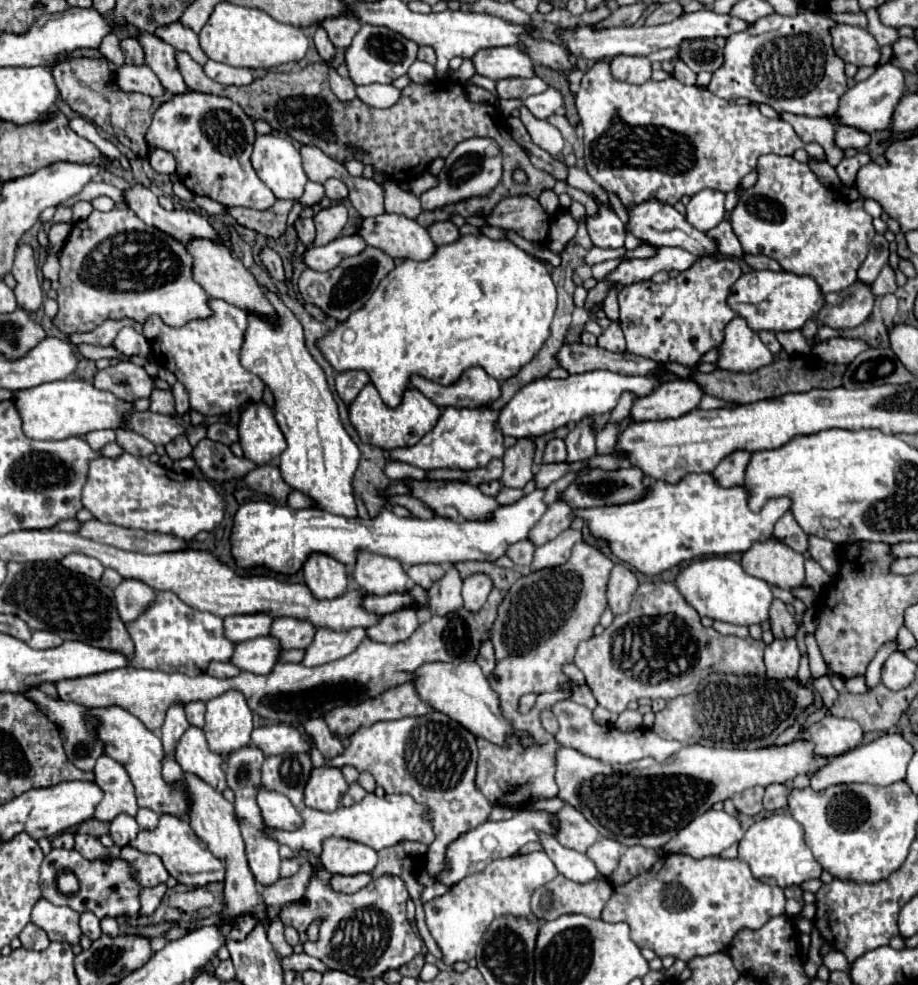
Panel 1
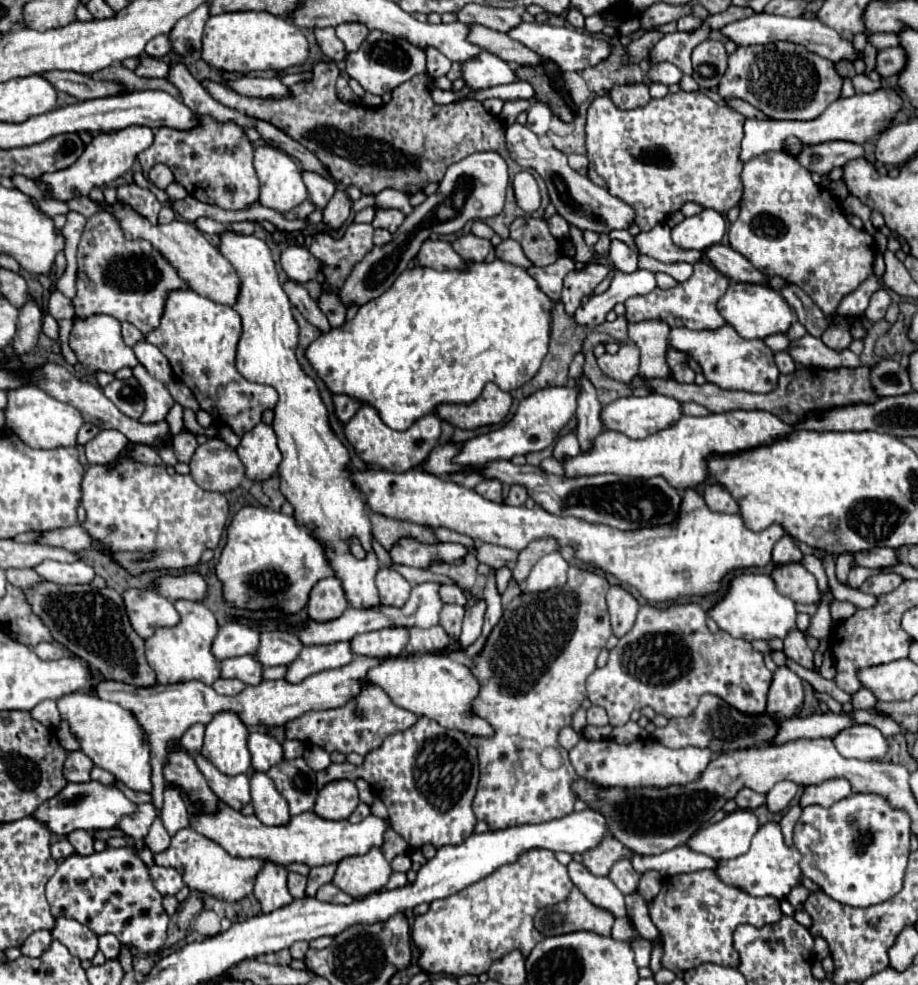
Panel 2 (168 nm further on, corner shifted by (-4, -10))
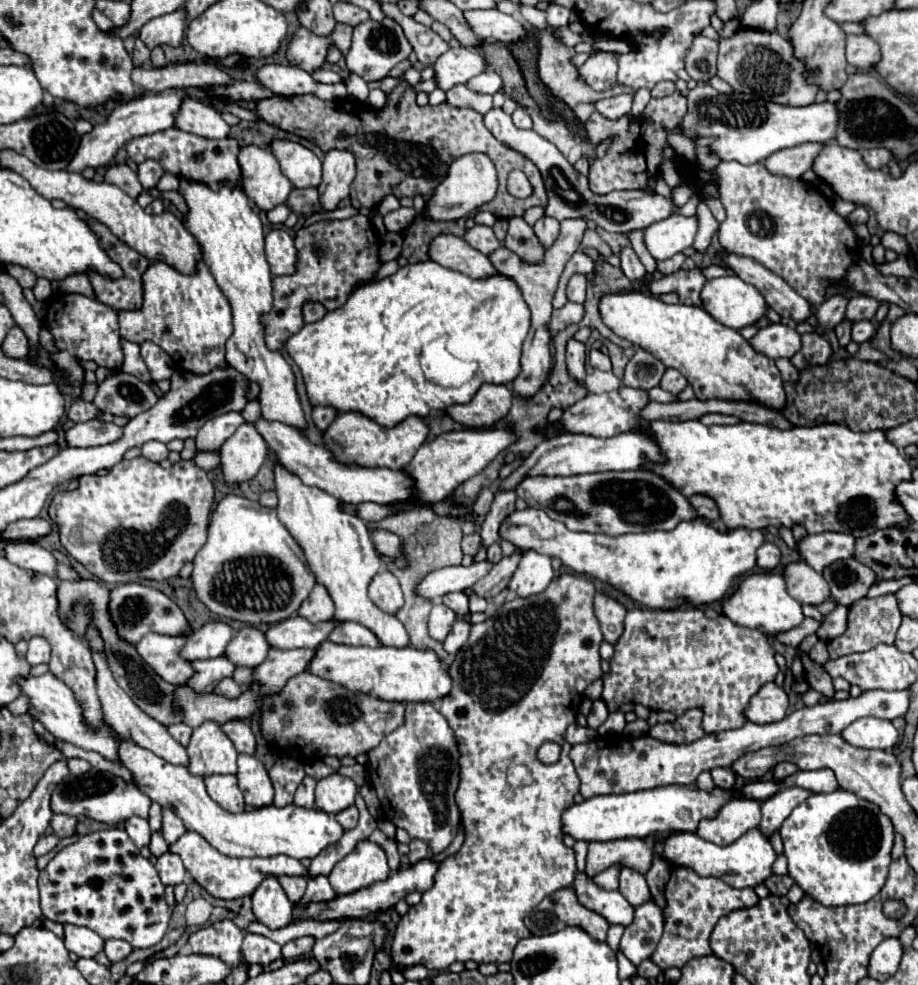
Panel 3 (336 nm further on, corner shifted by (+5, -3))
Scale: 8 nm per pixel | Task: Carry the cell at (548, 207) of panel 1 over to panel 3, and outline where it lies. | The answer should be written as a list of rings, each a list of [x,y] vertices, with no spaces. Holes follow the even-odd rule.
[[[542,217],[534,225],[534,233],[540,239],[540,243],[544,245],[544,249],[552,247],[552,243],[558,237],[558,231],[560,231],[560,223],[556,219],[552,219],[552,217]]]

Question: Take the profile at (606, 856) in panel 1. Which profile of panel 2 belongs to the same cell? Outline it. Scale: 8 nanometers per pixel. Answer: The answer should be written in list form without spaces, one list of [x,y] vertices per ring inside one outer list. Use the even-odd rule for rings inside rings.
[[[621,858],[621,862],[615,862],[611,872],[609,872],[609,880],[623,892],[623,894],[633,894],[637,890],[641,874],[635,872],[635,868],[631,866],[629,858]]]

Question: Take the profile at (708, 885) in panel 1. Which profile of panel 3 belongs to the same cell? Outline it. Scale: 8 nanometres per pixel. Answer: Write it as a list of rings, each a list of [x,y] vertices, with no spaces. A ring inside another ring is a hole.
[[[676,867],[670,875],[670,881],[666,883],[666,901],[668,907],[664,909],[664,935],[658,943],[658,949],[652,953],[652,961],[662,969],[680,969],[694,957],[712,955],[708,939],[718,919],[730,911],[756,905],[758,895],[754,889],[734,889],[716,877],[700,877],[692,869]]]

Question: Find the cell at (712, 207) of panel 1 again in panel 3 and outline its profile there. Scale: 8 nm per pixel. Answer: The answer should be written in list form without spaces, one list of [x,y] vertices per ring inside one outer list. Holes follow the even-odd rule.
[[[674,213],[668,219],[652,223],[652,227],[644,229],[644,245],[656,261],[664,261],[690,247],[696,237],[696,231],[696,217],[682,217]]]

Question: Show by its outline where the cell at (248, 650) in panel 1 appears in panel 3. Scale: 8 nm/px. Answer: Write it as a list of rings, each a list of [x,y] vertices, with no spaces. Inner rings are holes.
[[[216,657],[206,661],[192,661],[192,669],[196,671],[196,675],[192,675],[186,685],[196,693],[212,693],[220,679],[232,675],[234,665],[226,657]]]

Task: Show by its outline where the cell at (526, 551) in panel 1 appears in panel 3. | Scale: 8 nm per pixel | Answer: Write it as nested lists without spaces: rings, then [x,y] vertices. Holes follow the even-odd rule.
[[[478,531],[472,533],[472,535],[466,535],[466,537],[462,539],[462,551],[464,551],[466,555],[476,555],[478,549],[480,549],[480,533],[478,533]]]

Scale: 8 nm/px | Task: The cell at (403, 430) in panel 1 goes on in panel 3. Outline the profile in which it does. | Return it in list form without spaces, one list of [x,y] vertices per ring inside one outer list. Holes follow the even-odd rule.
[[[340,413],[324,431],[324,443],[340,459],[340,463],[360,463],[360,467],[388,467],[402,469],[410,463],[414,453],[426,441],[428,427],[420,417],[408,417],[396,427],[380,427],[376,421],[360,413]]]

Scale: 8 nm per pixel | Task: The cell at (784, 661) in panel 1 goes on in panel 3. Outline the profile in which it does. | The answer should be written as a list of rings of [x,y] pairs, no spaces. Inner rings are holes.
[[[766,683],[748,703],[748,711],[744,717],[756,725],[776,723],[786,717],[788,711],[788,695],[776,683]]]

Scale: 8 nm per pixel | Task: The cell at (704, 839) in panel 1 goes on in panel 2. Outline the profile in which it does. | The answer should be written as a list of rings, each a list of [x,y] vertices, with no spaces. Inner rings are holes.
[[[735,810],[727,814],[721,822],[709,824],[699,830],[687,846],[693,852],[711,856],[713,860],[731,860],[749,850],[751,838],[755,836],[759,822],[749,810]]]

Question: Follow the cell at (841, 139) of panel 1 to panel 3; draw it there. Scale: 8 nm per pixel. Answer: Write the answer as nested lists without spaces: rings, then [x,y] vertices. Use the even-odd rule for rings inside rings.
[[[806,143],[800,147],[784,149],[784,151],[778,151],[776,155],[770,155],[764,161],[764,167],[772,171],[772,175],[800,179],[812,167],[812,161],[820,153],[820,149],[822,149],[820,143]]]

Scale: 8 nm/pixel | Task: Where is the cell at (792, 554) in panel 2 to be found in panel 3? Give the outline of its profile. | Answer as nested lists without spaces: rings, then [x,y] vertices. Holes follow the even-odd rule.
[[[764,543],[758,549],[758,557],[756,557],[756,565],[764,571],[772,571],[776,565],[780,563],[780,549],[774,543]]]

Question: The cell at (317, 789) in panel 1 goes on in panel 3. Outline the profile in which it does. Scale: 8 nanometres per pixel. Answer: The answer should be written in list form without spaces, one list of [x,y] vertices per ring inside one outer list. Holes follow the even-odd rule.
[[[338,773],[324,777],[322,781],[318,781],[316,787],[316,807],[320,811],[328,811],[330,815],[340,813],[344,809],[348,809],[350,805],[354,805],[358,787],[352,779],[342,777]]]

